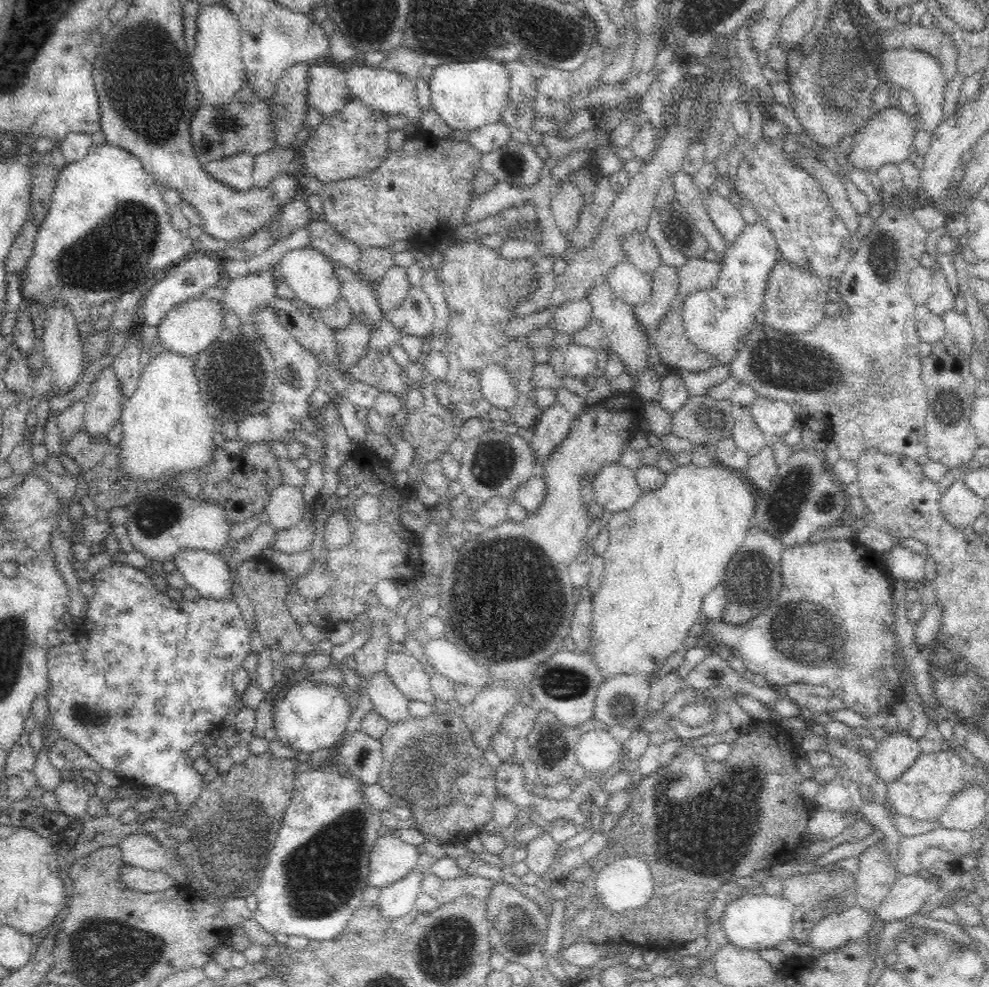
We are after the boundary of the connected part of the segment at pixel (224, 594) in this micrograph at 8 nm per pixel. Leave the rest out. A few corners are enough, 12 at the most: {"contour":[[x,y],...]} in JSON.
{"contour":[[188,551],[176,566],[200,597],[234,601],[218,553]]}

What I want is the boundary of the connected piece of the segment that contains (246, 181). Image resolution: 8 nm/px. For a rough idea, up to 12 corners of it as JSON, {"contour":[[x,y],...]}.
{"contour":[[236,155],[203,167],[240,193],[252,189],[255,158]]}

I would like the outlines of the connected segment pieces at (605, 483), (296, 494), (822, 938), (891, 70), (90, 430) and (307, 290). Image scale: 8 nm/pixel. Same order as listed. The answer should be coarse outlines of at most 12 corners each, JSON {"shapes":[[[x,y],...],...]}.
{"shapes":[[[621,463],[593,482],[600,510],[632,510],[643,493],[634,471]],[[284,484],[272,491],[265,513],[276,531],[297,527],[306,495]],[[856,904],[822,919],[809,945],[830,950],[861,940],[870,915]],[[908,46],[882,54],[891,106],[910,88],[933,137],[947,117],[943,62]],[[104,366],[84,403],[82,429],[106,435],[126,400],[115,368]],[[311,245],[279,263],[295,299],[324,311],[344,299],[338,266]]]}

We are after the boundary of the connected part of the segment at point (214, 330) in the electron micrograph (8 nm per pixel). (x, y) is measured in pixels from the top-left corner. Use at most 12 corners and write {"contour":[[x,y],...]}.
{"contour":[[207,296],[156,326],[167,352],[194,359],[220,336],[224,304]]}

